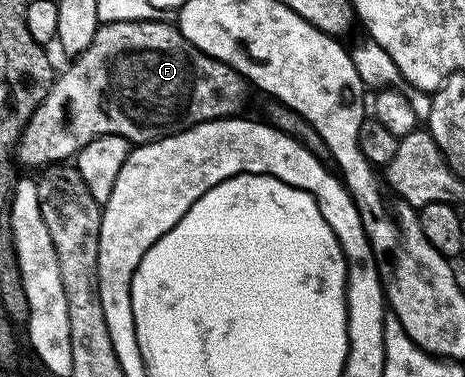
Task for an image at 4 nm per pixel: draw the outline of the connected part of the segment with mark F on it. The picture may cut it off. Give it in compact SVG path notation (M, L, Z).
M135 20L100 24L89 45L71 61L72 65L60 77L58 74L52 80L19 134L17 161L20 166L47 167L52 163L66 162L74 158L79 147L93 137L117 135L128 139L143 139L184 123L210 121L234 114L238 110L235 108L242 103L249 85L236 69L231 69L193 47L179 34L172 22L170 25L167 21Z

